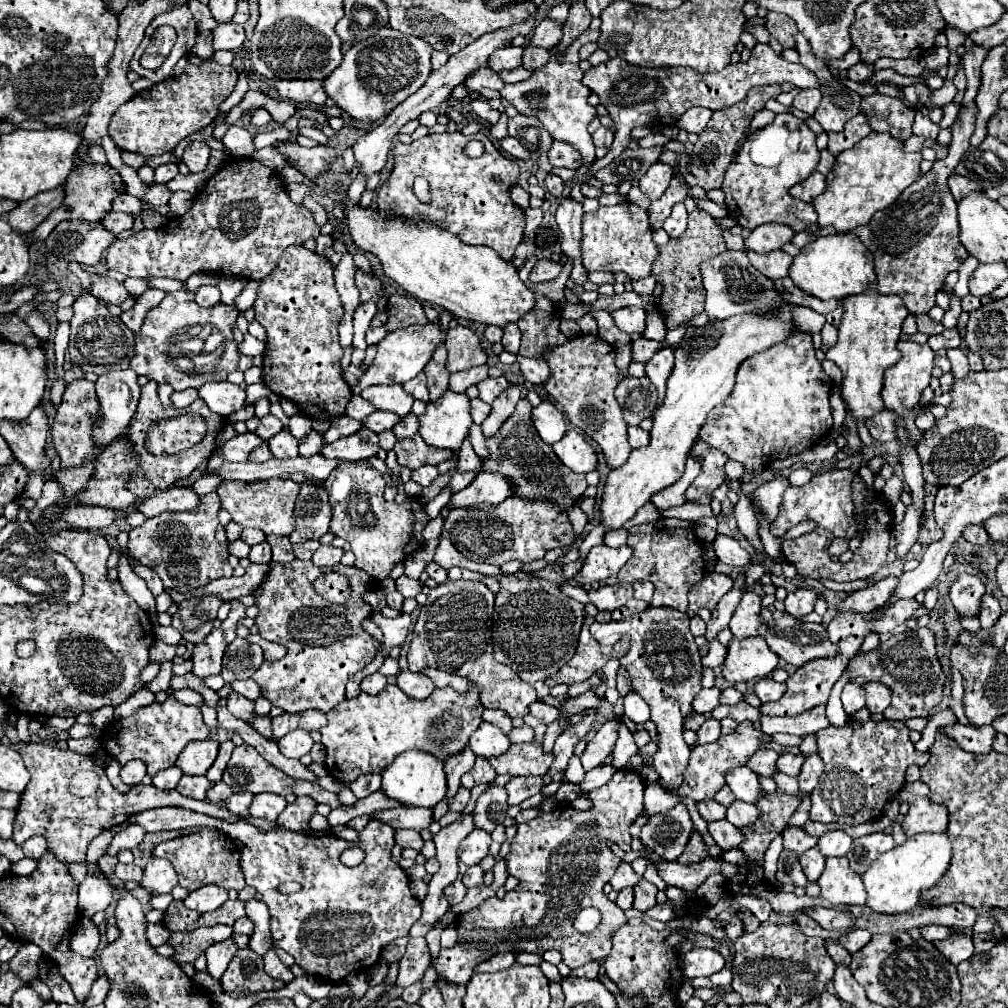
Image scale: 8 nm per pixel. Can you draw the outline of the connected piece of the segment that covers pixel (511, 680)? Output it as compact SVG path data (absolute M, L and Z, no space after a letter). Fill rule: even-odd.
M448 581L444 585L438 585L436 589L430 589L428 601L422 605L418 621L414 625L414 635L412 635L412 645L408 651L408 669L410 671L422 671L424 667L436 667L440 671L452 671L456 675L464 675L466 679L474 681L482 691L480 699L486 709L502 709L506 711L512 719L514 717L524 717L528 713L528 705L536 701L536 689L524 681L514 671L508 671L502 663L494 661L492 657L492 643L488 639L488 619L492 617L494 611L494 593L478 581Z

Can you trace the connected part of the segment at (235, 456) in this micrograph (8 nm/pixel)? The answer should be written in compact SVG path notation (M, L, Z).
M244 433L244 435L236 435L230 441L224 443L224 447L218 449L218 453L226 459L226 461L246 461L250 451L254 447L258 447L262 443L262 439L256 433Z

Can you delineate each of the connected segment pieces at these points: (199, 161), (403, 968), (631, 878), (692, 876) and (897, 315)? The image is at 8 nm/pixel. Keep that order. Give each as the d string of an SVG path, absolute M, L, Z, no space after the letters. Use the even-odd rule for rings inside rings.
M194 141L184 149L182 161L186 163L186 167L190 169L190 173L200 173L206 169L208 165L208 157L210 157L210 147L206 143Z
M422 937L410 939L404 957L398 961L400 973L396 983L400 983L400 987L408 987L410 983L424 977L428 965L430 965L430 953L428 953L426 941Z
M622 863L622 865L616 869L614 877L610 879L610 885L612 885L614 891L622 891L624 887L634 887L638 879L640 879L640 875L634 873L634 869L630 867L630 863Z
M708 855L708 859L704 859L696 865L660 861L660 863L656 863L656 867L658 867L658 875L664 879L666 885L674 885L684 891L696 891L714 873L720 873L724 879L730 879L738 873L738 865L724 861L722 855L718 855L718 857Z
M876 287L844 299L844 315L838 329L838 343L828 349L826 359L834 361L844 375L842 399L852 419L872 419L872 415L886 409L882 401L884 371L900 359L896 343L906 317L908 309L904 307L904 301L898 295L880 295Z

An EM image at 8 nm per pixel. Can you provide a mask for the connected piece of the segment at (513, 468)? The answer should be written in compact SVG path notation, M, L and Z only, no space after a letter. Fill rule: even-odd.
M526 397L520 399L514 413L502 423L500 431L496 431L492 439L486 439L486 449L490 457L482 459L482 469L508 475L508 479L512 479L512 487L516 487L516 495L522 495L522 499L526 497L528 499L550 499L562 511L566 511L570 505L574 505L584 495L588 483L582 473L568 471L568 467L560 463L552 447L540 439L538 431L532 425L530 411L532 411L530 401Z

